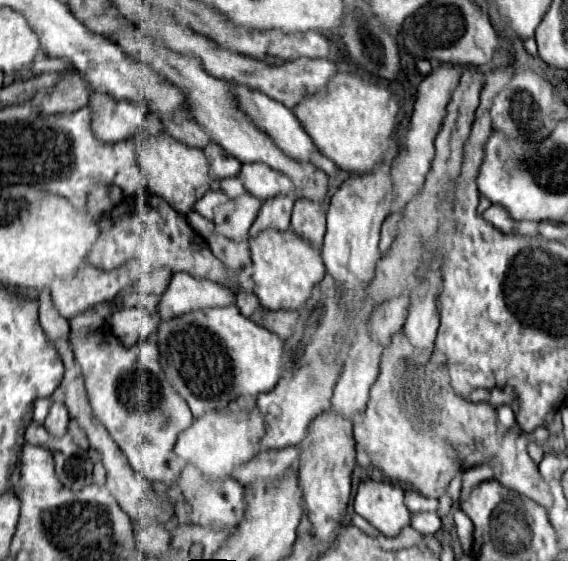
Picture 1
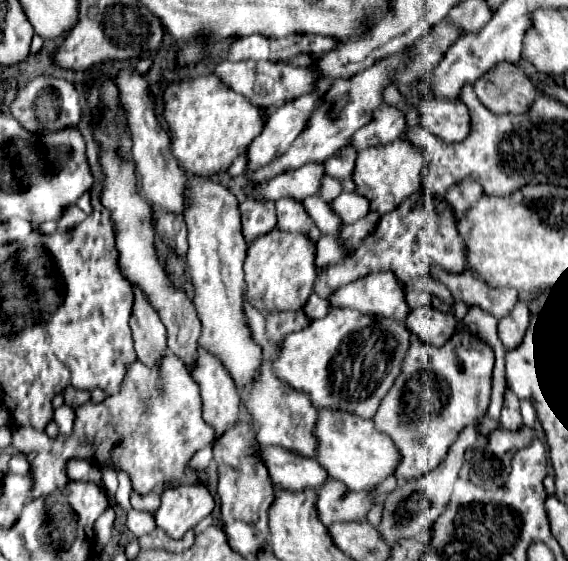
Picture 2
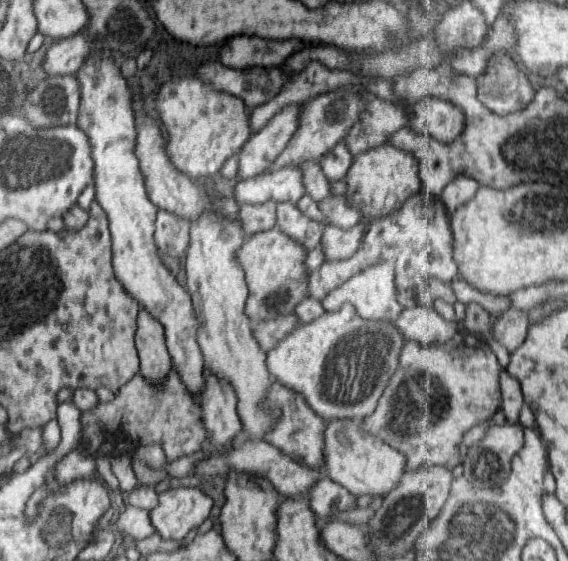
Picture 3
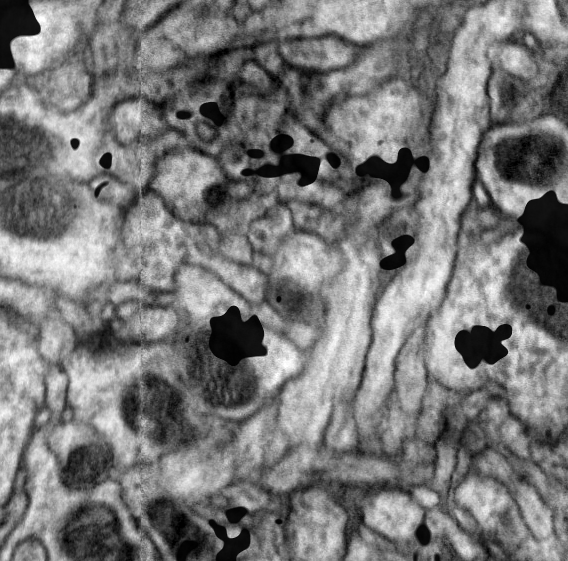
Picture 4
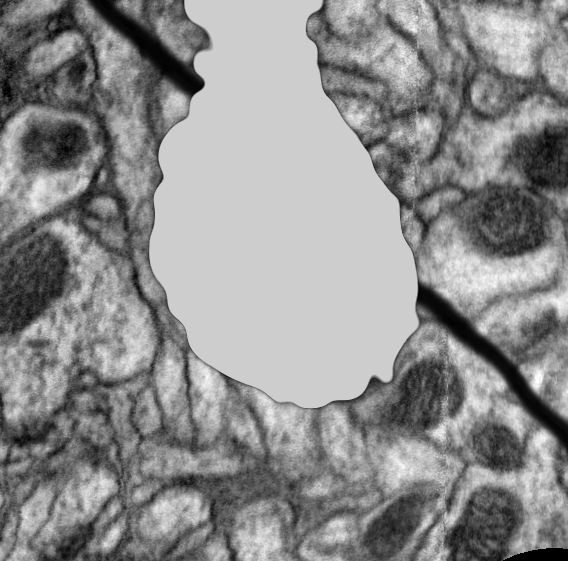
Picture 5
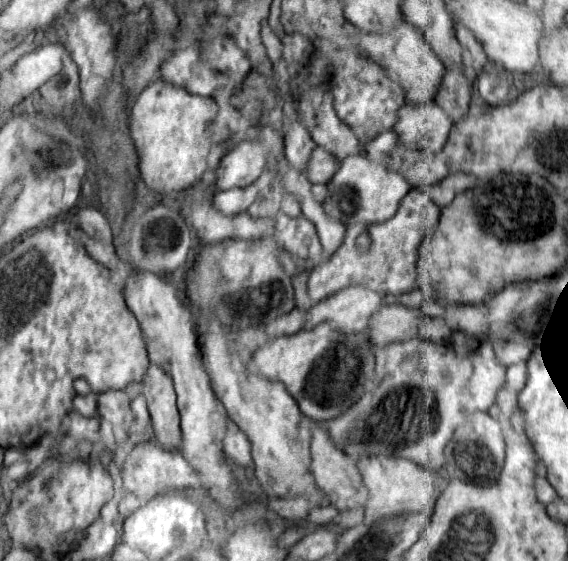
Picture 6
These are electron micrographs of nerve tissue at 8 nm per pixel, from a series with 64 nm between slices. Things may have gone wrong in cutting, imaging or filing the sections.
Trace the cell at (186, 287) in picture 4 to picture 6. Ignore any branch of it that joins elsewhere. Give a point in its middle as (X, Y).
(348, 312)

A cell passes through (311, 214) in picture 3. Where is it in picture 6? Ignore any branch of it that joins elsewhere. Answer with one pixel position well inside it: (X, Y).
(291, 206)

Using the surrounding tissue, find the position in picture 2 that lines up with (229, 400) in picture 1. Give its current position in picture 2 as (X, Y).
(338, 400)

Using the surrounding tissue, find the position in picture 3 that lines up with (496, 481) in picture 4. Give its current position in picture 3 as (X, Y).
(71, 481)

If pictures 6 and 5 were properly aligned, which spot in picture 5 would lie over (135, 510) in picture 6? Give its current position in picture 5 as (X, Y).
(141, 505)

